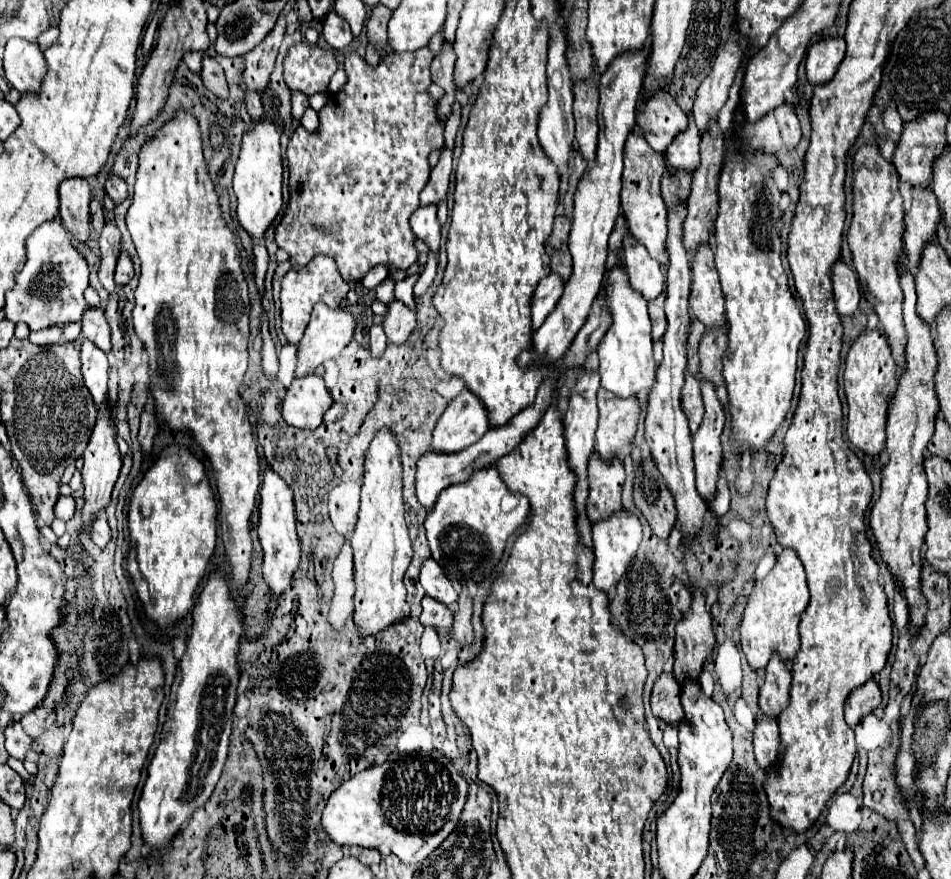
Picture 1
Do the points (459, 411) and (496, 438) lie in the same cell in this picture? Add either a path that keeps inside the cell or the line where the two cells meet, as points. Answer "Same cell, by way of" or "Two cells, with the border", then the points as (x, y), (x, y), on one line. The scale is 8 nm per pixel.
Two cells, with the border (431, 450), (440, 454), (463, 451), (465, 447), (469, 447), (469, 445), (475, 444), (479, 439), (482, 439), (489, 430)

